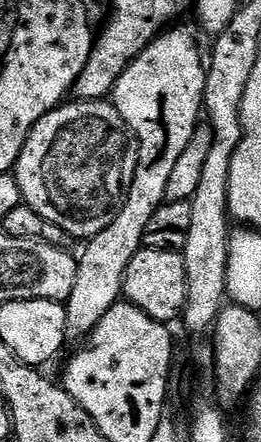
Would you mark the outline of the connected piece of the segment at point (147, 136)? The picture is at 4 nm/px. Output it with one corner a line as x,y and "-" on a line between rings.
175,24
155,37
153,43
140,54
120,75
116,81
116,87
112,94
114,110
120,115
120,119
126,124
129,136
138,144
138,158
132,161
132,176
128,181
128,188
120,211
104,231
100,231
94,237
85,242
86,250
78,257
78,270
76,271
76,284
72,287
72,295
64,303
66,306
66,331
71,338
85,338
93,333
100,319
108,315
108,311
117,305
122,297
122,284
124,283
124,271
128,271
128,263
143,248
144,227
152,220
152,215
166,201
168,191
168,178
176,167
180,154
184,147
188,147
188,139
200,127
200,121
204,113
202,96
206,86
206,70
204,53
198,50
198,37
186,25

